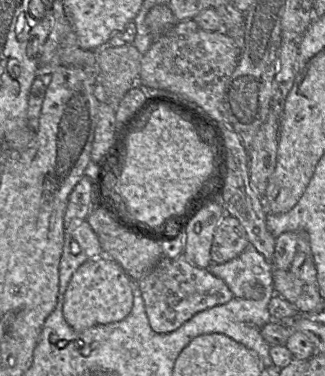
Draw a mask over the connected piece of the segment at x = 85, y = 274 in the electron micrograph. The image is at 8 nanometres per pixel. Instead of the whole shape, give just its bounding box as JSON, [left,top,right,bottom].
[62,255,133,332]

